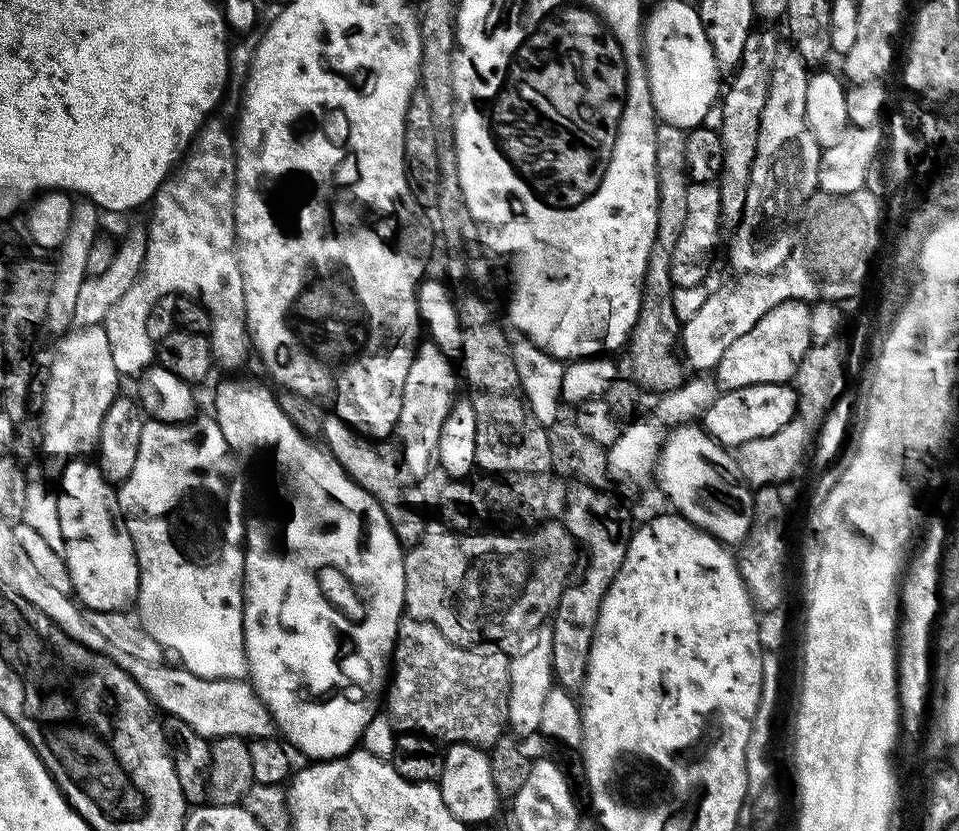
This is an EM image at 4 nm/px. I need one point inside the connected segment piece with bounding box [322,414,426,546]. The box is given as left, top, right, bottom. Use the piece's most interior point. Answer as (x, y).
(379, 468)

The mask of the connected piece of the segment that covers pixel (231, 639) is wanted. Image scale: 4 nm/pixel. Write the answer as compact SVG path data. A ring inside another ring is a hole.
M197 415L187 424L156 424L150 435L140 444L140 462L134 466L130 478L119 485L120 511L128 525L128 532L136 547L140 567L140 599L138 619L145 630L169 653L177 656L183 667L204 679L243 680L248 676L248 655L244 649L244 546L246 543L246 484L238 474L238 464L228 451L226 438L211 415Z

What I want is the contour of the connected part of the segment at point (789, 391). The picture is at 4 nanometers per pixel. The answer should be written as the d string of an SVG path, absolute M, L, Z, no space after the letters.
M791 383L742 386L738 390L721 391L702 413L702 427L717 444L737 450L746 442L778 434L789 422L797 419L796 392Z

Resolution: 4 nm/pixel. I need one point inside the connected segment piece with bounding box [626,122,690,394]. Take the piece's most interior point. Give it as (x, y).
(653, 345)

